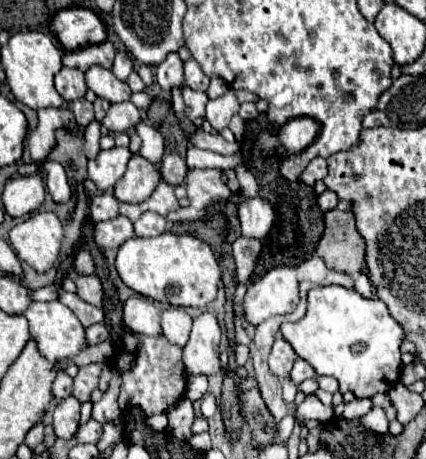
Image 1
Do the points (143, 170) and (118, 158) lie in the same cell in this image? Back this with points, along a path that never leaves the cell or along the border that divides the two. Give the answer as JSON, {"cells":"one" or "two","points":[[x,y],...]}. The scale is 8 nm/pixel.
{"cells":"two","points":[[111,192],[116,181],[121,179],[122,175],[126,172],[128,163],[135,154]]}

